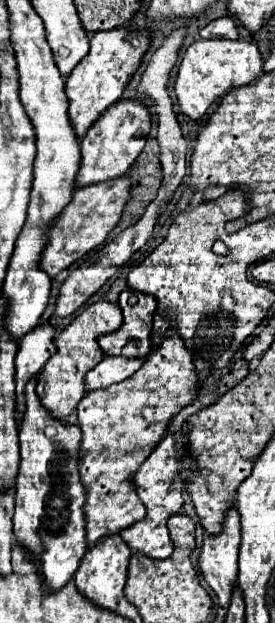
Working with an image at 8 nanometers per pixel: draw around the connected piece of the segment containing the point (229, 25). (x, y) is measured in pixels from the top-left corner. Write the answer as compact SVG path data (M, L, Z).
M220 17L212 23L208 23L202 31L200 37L210 39L210 37L222 37L222 39L238 39L238 31L236 25L232 21L232 17Z

